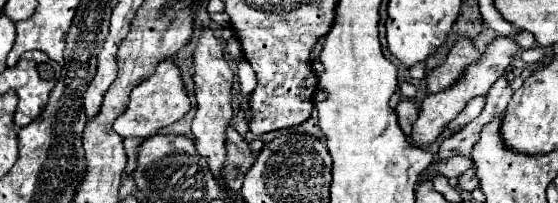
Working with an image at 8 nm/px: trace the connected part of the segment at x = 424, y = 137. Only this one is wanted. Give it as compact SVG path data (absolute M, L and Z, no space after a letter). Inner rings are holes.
M496 36L490 44L486 44L484 52L480 54L478 60L474 60L470 66L464 68L462 76L446 90L438 92L438 94L432 94L432 96L426 96L424 102L422 102L422 110L420 110L420 118L416 120L414 124L414 130L412 130L412 138L410 142L416 144L416 146L422 146L422 144L432 144L438 134L446 128L446 124L456 118L464 106L474 98L474 96L484 96L492 84L504 74L504 70L510 66L510 62L514 60L514 56L518 54L520 46L516 44L514 36Z

